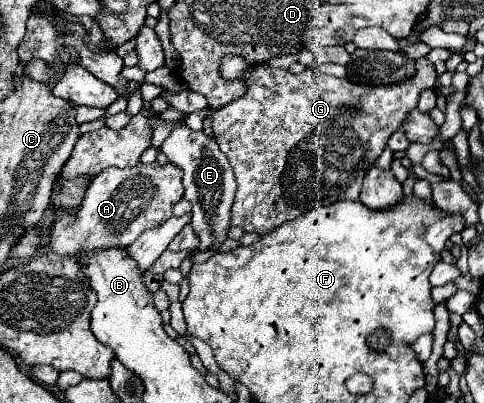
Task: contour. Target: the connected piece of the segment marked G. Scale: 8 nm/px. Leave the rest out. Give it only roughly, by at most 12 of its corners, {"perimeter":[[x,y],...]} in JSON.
{"perimeter":[[223,59],[211,115],[259,235],[359,199],[437,77],[397,87]]}

